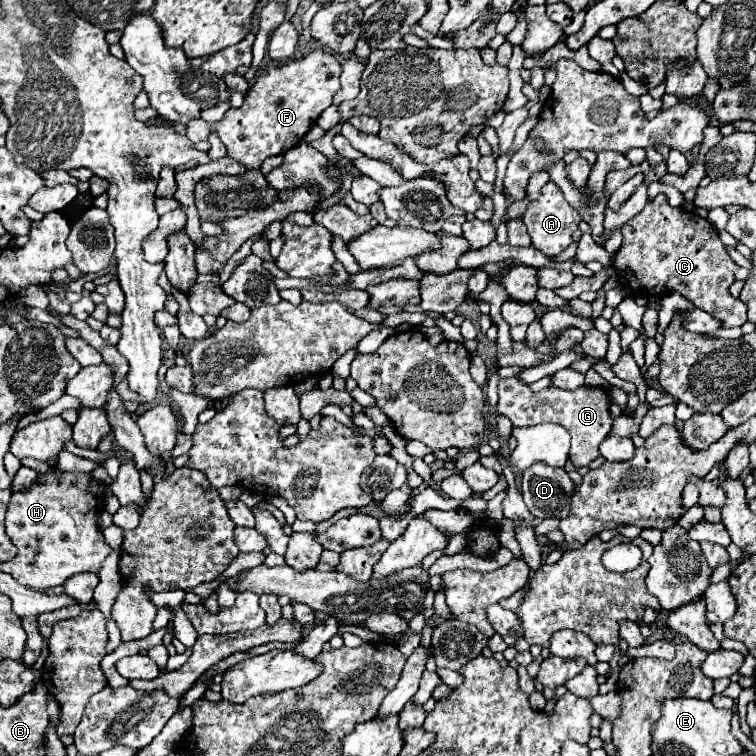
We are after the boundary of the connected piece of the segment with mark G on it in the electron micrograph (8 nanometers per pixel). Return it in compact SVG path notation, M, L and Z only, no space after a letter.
M514 375L508 379L500 379L498 383L498 411L506 415L514 427L530 427L538 423L558 423L562 425L570 437L570 461L576 467L588 465L598 457L598 445L608 437L612 429L612 417L610 417L610 397L600 387L580 387L576 391L564 391L558 387L542 389L540 393L532 393L528 385L522 385L522 381Z

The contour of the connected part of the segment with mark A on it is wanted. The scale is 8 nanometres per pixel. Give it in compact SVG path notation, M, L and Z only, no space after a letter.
M550 181L542 187L542 193L538 197L538 201L528 203L528 209L522 217L522 221L528 227L528 235L532 237L532 245L546 253L546 255L560 255L570 243L572 243L572 233L578 229L578 223L582 221L580 215L568 205L568 201L564 201L564 195L560 193L560 189Z

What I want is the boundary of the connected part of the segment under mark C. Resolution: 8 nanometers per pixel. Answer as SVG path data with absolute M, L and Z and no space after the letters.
M656 195L622 227L622 235L622 247L614 255L612 265L622 275L620 281L632 295L662 297L676 291L692 301L694 307L718 319L722 327L740 327L748 321L746 303L728 293L738 267L728 257L716 229L706 219L682 207L670 207L664 195Z

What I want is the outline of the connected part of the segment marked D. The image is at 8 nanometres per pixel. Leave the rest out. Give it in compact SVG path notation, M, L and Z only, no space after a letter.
M536 463L522 475L522 497L528 511L538 519L566 519L574 483L564 469Z

